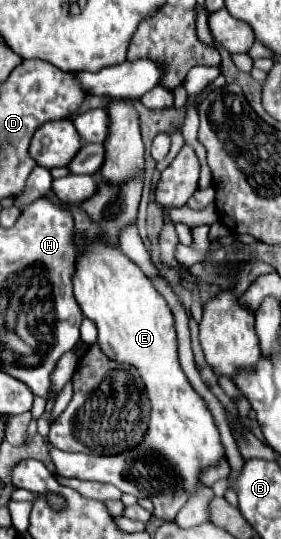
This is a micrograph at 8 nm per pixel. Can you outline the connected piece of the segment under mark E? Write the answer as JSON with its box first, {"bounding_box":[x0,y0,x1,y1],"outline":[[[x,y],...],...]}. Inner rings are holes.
{"bounding_box":[38,204,224,520],"outline":[[[66,204],[74,218],[74,238],[82,238],[80,250],[76,250],[74,262],[74,296],[84,312],[96,324],[97,342],[104,354],[112,360],[128,362],[138,368],[152,404],[148,432],[144,442],[130,452],[118,456],[80,456],[58,450],[48,440],[48,418],[59,392],[72,379],[78,366],[74,352],[65,353],[57,362],[50,379],[50,400],[44,414],[38,419],[38,434],[48,446],[50,458],[56,466],[56,474],[64,478],[94,480],[114,484],[120,492],[150,498],[154,504],[152,518],[174,520],[188,496],[200,486],[198,472],[204,466],[216,464],[224,456],[218,428],[212,420],[206,402],[194,392],[182,366],[178,362],[178,342],[174,330],[174,318],[166,300],[154,290],[146,274],[114,244],[104,238],[102,228],[78,206]]]}

